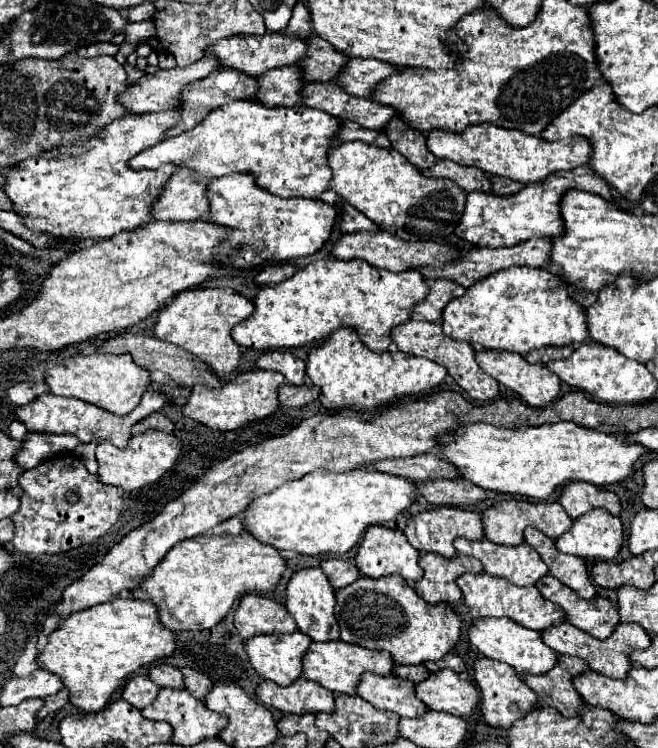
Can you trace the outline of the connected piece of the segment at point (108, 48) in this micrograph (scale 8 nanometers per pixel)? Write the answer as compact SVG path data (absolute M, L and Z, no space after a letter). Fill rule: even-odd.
M93 43L93 45L85 45L81 47L77 53L81 57L99 57L99 55L117 55L117 45L111 43Z

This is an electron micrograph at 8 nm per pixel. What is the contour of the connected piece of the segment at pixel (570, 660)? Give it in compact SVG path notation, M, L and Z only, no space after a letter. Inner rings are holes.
M559 655L557 665L543 675L525 675L523 681L537 695L539 705L549 705L557 709L563 717L573 717L583 705L581 697L573 689L573 677L587 671L579 657Z

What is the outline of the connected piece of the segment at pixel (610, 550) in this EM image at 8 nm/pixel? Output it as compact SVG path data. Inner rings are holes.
M599 507L585 513L585 517L573 519L571 529L555 541L555 547L561 553L585 559L615 561L621 543L623 543L623 527L619 517Z

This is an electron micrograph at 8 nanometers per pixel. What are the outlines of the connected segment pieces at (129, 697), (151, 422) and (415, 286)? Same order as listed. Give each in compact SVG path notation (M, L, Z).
M137 673L137 675L129 677L129 681L123 687L121 697L127 703L135 705L137 709L143 709L143 705L149 705L157 693L159 693L159 687L153 685L153 681L149 681L149 677L145 673Z
M153 413L149 417L145 417L143 421L139 421L137 425L133 425L133 435L139 435L139 433L145 433L149 429L157 429L157 431L165 431L165 433L171 433L173 431L173 423L161 415L161 413Z
M321 259L299 269L291 279L263 287L253 297L253 313L233 327L233 341L241 347L291 349L317 345L339 327L357 331L363 345L375 353L387 351L391 345L389 329L411 319L413 305L425 297L427 283L413 269L393 273L365 265L365 261Z

